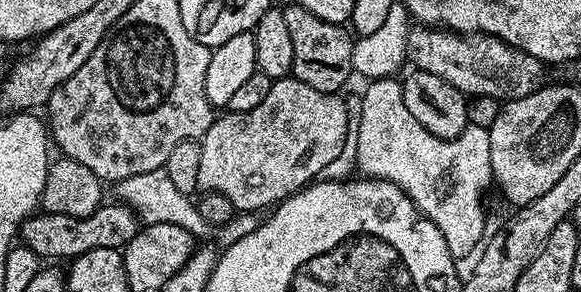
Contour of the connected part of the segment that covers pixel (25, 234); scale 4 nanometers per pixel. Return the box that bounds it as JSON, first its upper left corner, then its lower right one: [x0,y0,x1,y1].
[20,202,139,261]

